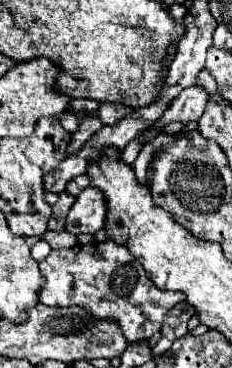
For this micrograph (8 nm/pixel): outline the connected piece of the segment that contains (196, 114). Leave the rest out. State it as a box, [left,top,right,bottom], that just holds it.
[158,84,208,124]

